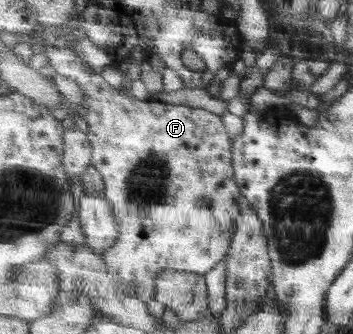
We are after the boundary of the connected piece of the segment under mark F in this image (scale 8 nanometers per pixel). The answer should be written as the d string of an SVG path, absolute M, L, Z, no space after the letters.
M41 29L36 31L32 36L33 40L36 40L39 44L44 46L46 54L52 59L52 63L56 66L59 73L64 74L66 77L74 78L84 88L86 92L86 100L81 102L84 108L87 108L88 112L85 115L85 120L89 124L89 139L93 144L93 163L100 172L103 174L103 178L106 182L106 197L113 203L113 207L116 208L116 217L120 223L120 237L117 244L112 246L107 252L101 254L108 264L109 272L113 276L122 278L122 289L130 291L134 295L138 292L140 283L149 280L154 282L155 278L165 270L179 270L179 272L187 271L193 273L200 273L206 275L207 272L211 272L213 268L228 258L228 252L232 249L234 238L238 229L237 216L241 216L241 210L245 209L244 197L239 188L240 183L236 180L236 164L234 159L234 144L232 136L228 132L228 126L223 122L222 115L215 114L213 111L198 109L197 107L189 108L189 105L175 105L175 104L163 104L163 102L153 100L139 100L131 93L125 93L121 89L115 88L111 83L107 82L106 78L102 74L89 73L89 65L87 62L78 55L78 52L71 47L56 48L55 45L51 45L43 40L40 35Z

